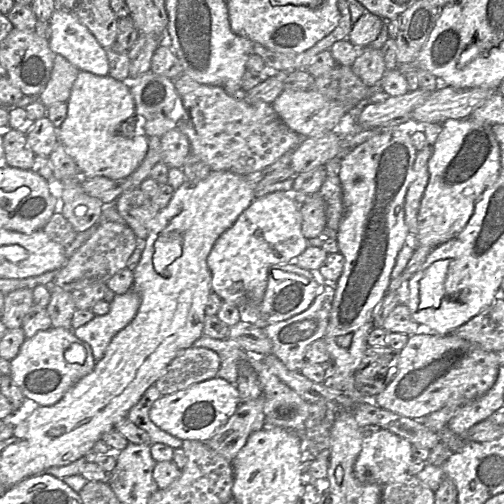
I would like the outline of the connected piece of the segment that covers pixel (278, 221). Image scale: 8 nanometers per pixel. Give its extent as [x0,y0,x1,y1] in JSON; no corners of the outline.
[207,191,309,308]

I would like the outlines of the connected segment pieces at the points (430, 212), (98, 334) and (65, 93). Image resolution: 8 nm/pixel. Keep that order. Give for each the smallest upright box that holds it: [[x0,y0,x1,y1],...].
[[416,118,500,247],[74,290,140,361],[39,54,80,117]]

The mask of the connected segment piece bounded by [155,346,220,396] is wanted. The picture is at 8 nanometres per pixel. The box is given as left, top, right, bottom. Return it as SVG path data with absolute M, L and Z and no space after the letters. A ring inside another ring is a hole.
M192 346L182 351L170 362L155 386L162 396L170 395L217 377L219 368L220 357L216 352Z

